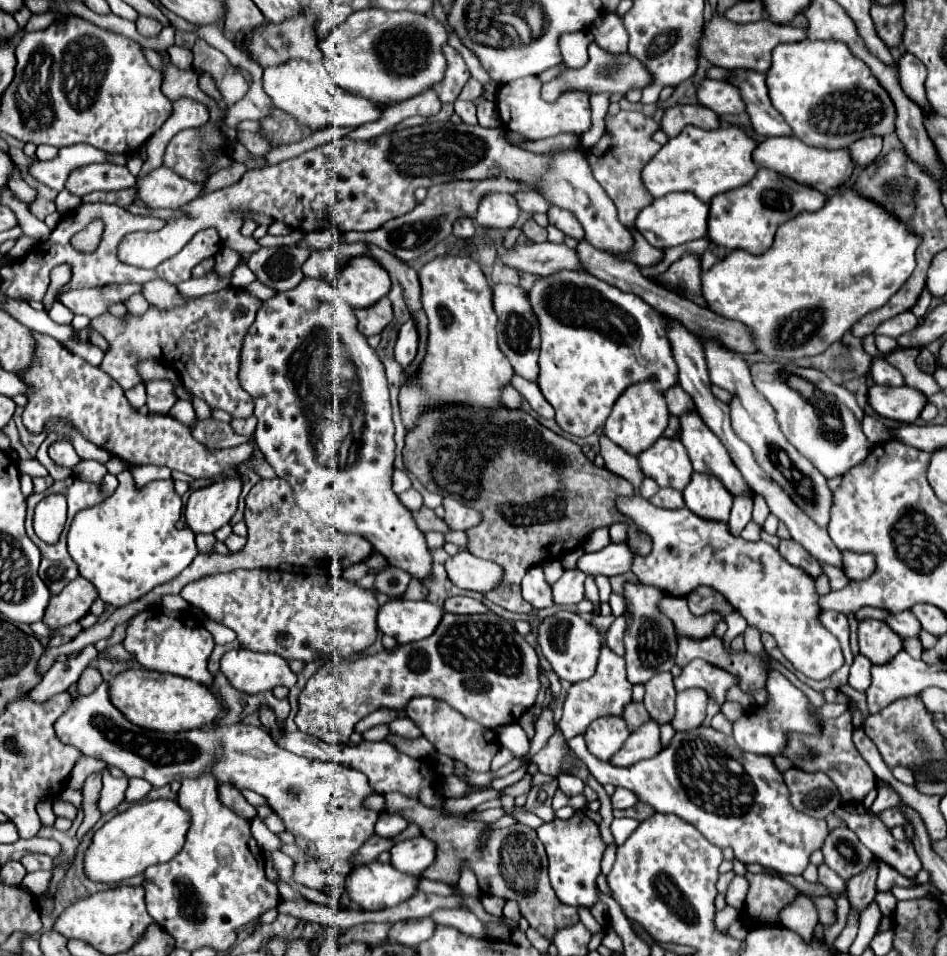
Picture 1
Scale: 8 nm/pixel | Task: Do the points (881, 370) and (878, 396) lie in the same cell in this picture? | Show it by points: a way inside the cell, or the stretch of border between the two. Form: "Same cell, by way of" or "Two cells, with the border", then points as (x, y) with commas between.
Two cells, with the border (875, 384), (893, 387), (902, 387), (904, 384)

